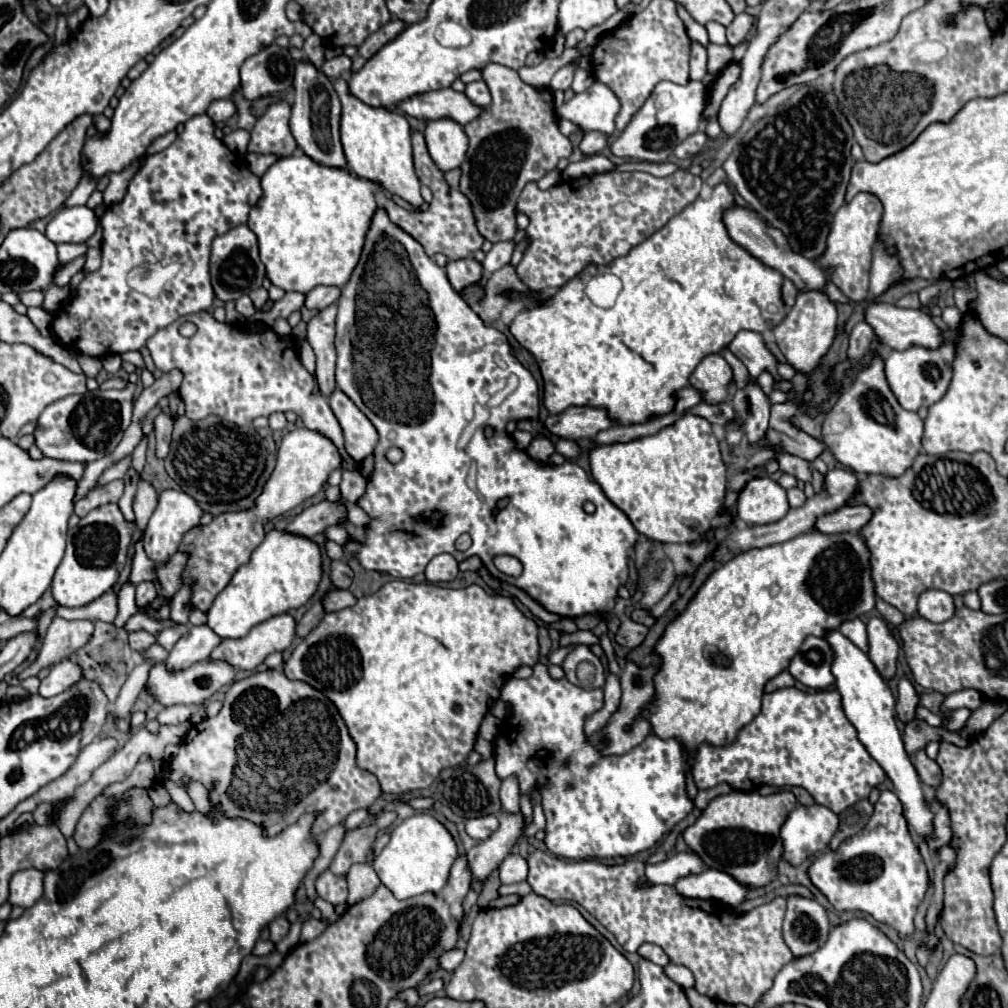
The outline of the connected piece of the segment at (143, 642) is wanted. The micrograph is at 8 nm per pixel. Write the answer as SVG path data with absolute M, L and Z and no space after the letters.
M133 631L129 633L129 645L133 651L141 651L147 649L151 643L155 643L155 637L147 631Z

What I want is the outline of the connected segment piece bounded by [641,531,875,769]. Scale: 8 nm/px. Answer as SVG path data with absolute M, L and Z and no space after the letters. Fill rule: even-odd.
M809 531L809 533L801 533L795 539L789 539L789 541L779 543L779 545L769 545L769 547L763 547L763 549L751 549L747 553L739 553L733 559L725 561L719 569L715 569L715 573L697 591L697 595L689 603L689 607L665 627L665 633L661 635L661 639L655 645L655 655L661 657L661 667L657 671L657 679L653 679L657 695L653 695L653 703L649 703L649 707L641 709L641 719L649 719L649 725L651 725L653 733L657 737L677 739L683 745L683 749L687 749L687 753L689 753L685 769L691 769L693 759L697 755L697 747L701 743L707 741L709 745L715 745L715 747L723 747L723 745L733 743L733 739L737 737L737 731L741 731L741 727L745 723L749 723L757 715L757 711L761 709L761 697L759 695L763 695L765 683L789 667L791 657L799 651L799 647L801 647L801 643L805 641L807 635L821 635L823 637L825 629L837 629L839 623L843 623L847 619L861 617L861 615L869 613L873 607L875 607L875 589L873 589L873 581L871 581L871 573L869 573L869 551L865 547L863 537L857 535L857 533L823 535L819 531ZM713 655L721 655L729 663L727 665L717 665L713 661Z

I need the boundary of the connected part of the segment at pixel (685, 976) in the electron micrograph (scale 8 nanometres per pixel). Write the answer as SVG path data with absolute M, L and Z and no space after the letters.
M669 963L669 965L665 965L663 969L665 969L665 975L667 975L669 979L673 979L677 985L681 985L683 989L693 987L693 983L695 983L695 981L693 981L693 975L691 975L691 971L689 971L687 967Z

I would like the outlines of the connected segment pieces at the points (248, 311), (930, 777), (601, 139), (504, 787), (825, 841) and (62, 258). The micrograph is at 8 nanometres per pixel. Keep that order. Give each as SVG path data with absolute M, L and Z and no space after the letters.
M243 295L241 299L237 299L235 309L237 309L241 315L245 315L245 317L251 317L251 315L257 311L257 309L253 307L253 303L251 303L251 299L249 299L247 295Z
M917 751L915 757L913 757L913 765L919 773L919 779L925 783L925 785L931 785L931 787L937 787L941 783L941 769L935 761L931 761L925 751Z
M597 131L585 133L583 135L583 141L579 143L581 153L587 155L587 157L589 155L595 155L595 153L601 153L605 147L607 147L607 137L603 133L597 133Z
M513 775L509 779L505 779L501 783L501 807L505 811L519 811L519 799L521 799L521 789L517 779L513 779Z
M797 805L781 827L783 859L797 867L811 855L827 849L833 833L837 831L839 817L821 805Z
M65 243L65 245L57 245L57 251L59 251L59 263L61 263L61 267L63 267L63 265L71 263L73 259L85 255L85 253L87 253L87 245L83 245L83 243L79 243L79 245L75 245L75 243Z

